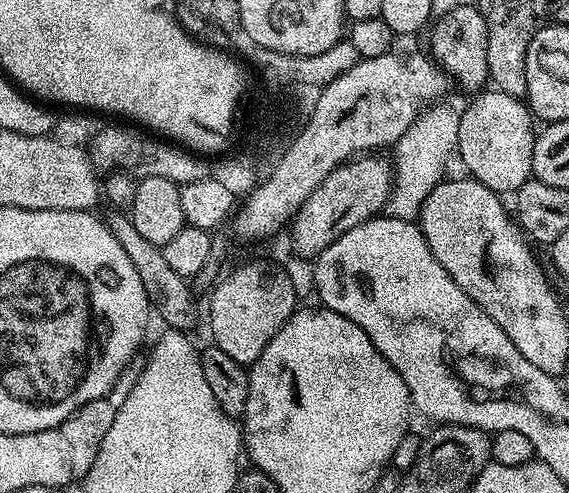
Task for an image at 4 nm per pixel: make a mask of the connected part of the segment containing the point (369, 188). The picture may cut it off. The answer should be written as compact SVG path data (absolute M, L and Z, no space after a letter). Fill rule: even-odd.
M362 154L353 160L347 160L302 203L302 209L292 220L294 226L294 244L297 255L317 258L336 238L348 230L360 226L365 220L373 220L385 209L386 200L394 187L395 169L388 159L381 160L378 154Z

